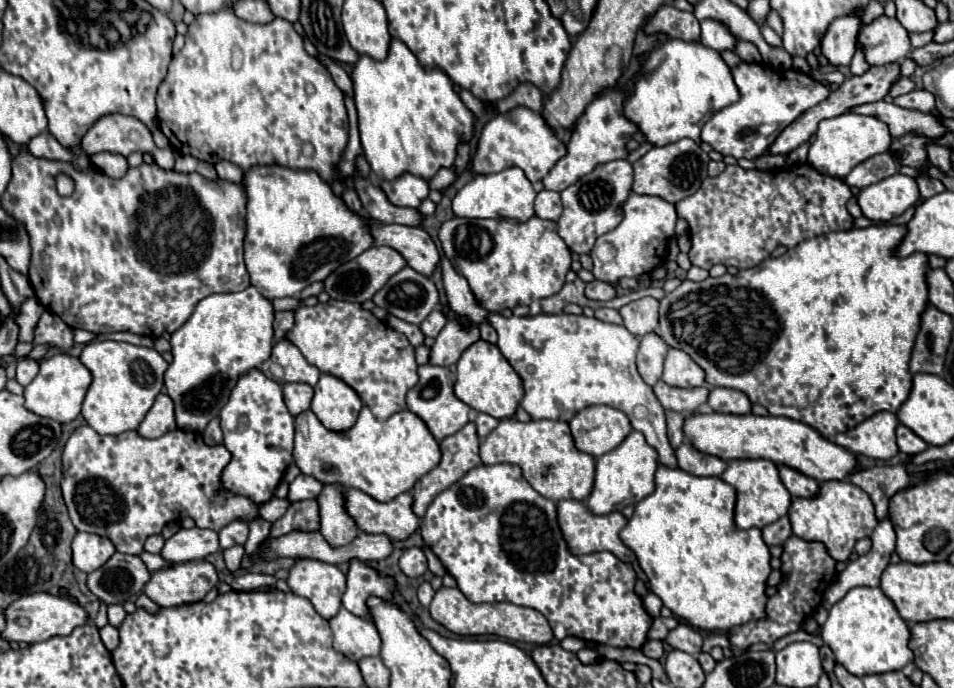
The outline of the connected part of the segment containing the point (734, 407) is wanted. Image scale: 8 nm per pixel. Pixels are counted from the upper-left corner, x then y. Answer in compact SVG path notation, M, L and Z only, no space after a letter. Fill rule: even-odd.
M714 387L710 389L708 395L708 407L712 411L720 411L720 413L734 413L734 415L744 415L750 413L750 401L742 391L736 389L724 389L724 387Z

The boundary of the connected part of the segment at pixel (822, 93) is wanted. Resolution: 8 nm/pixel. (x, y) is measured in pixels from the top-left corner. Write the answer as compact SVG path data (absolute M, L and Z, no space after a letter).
M740 63L732 69L732 73L740 91L740 101L714 113L714 117L704 125L700 139L712 145L714 151L732 155L734 159L756 159L764 155L768 145L786 125L790 125L806 109L824 101L830 93L820 81L814 81L810 75L796 69L776 71L758 63Z

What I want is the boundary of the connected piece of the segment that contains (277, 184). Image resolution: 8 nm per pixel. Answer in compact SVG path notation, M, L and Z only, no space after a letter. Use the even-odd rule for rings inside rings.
M256 165L244 171L242 187L246 193L246 237L244 237L244 263L250 273L250 285L254 285L262 297L298 297L300 291L314 281L324 281L340 263L356 259L372 247L372 235L368 235L368 223L360 215L352 215L344 201L332 193L332 189L318 177L316 171L288 169L282 165Z

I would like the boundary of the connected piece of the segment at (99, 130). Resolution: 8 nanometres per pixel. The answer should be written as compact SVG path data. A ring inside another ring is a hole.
M104 115L104 119L98 119L96 127L92 127L92 131L88 131L88 135L84 135L82 147L84 147L84 153L88 157L94 155L94 153L100 153L100 151L116 151L124 157L128 157L132 151L152 153L155 162L166 170L174 168L177 155L171 147L168 147L167 151L159 149L154 143L152 133L148 131L148 127L144 123L140 123L136 117L128 117L128 115Z

